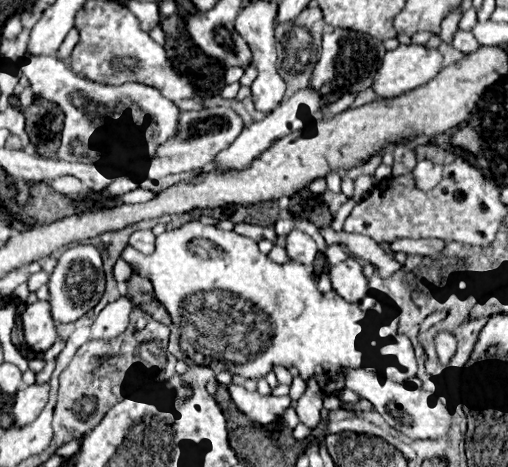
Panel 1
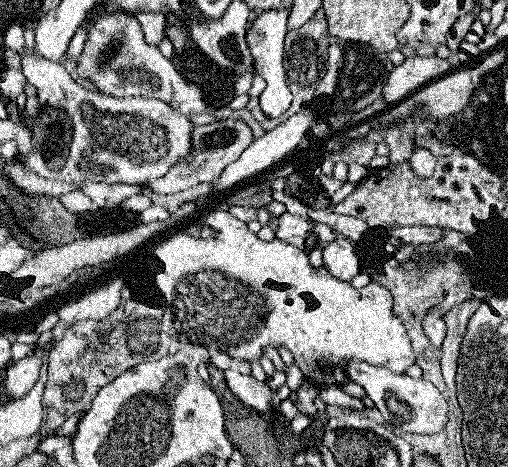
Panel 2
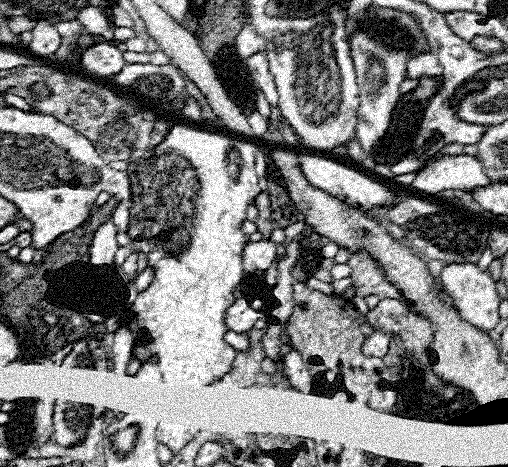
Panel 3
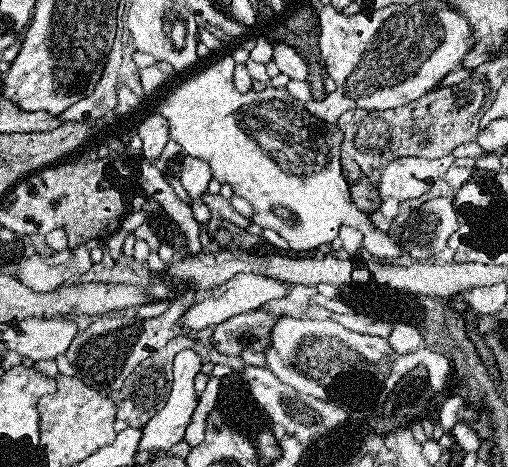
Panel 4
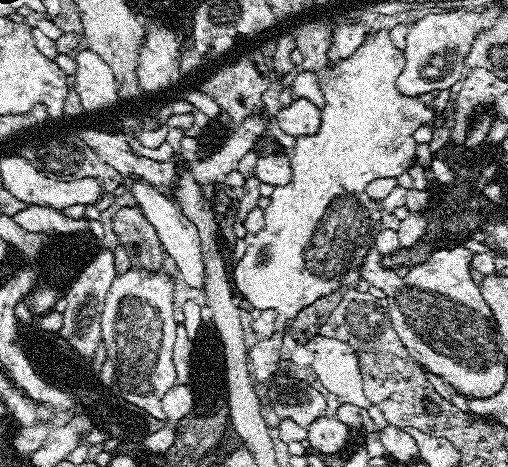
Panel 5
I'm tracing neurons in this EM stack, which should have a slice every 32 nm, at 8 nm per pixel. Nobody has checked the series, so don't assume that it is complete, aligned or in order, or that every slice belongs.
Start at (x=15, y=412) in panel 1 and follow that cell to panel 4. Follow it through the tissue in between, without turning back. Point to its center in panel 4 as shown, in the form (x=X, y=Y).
(x=498, y=135)

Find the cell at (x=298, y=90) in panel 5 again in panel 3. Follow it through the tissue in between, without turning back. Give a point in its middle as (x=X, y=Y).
(x=237, y=340)

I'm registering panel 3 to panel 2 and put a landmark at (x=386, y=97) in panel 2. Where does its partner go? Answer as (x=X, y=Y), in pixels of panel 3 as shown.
(x=444, y=266)

